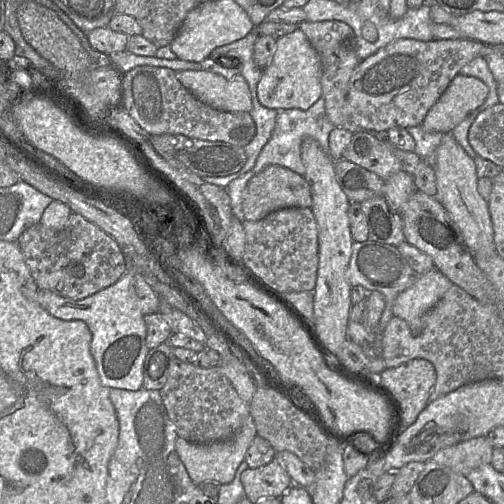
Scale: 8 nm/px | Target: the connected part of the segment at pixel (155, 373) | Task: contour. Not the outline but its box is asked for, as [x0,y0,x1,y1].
[143,343,176,390]

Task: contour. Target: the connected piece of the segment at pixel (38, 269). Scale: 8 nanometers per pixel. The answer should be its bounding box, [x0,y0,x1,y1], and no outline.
[17,213,126,300]

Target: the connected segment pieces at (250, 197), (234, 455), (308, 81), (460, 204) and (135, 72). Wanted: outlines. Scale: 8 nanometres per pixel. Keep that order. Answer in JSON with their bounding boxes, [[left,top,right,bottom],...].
[[243,165,312,221],[175,415,256,485],[257,28,322,109],[432,133,496,255],[122,66,256,147]]

